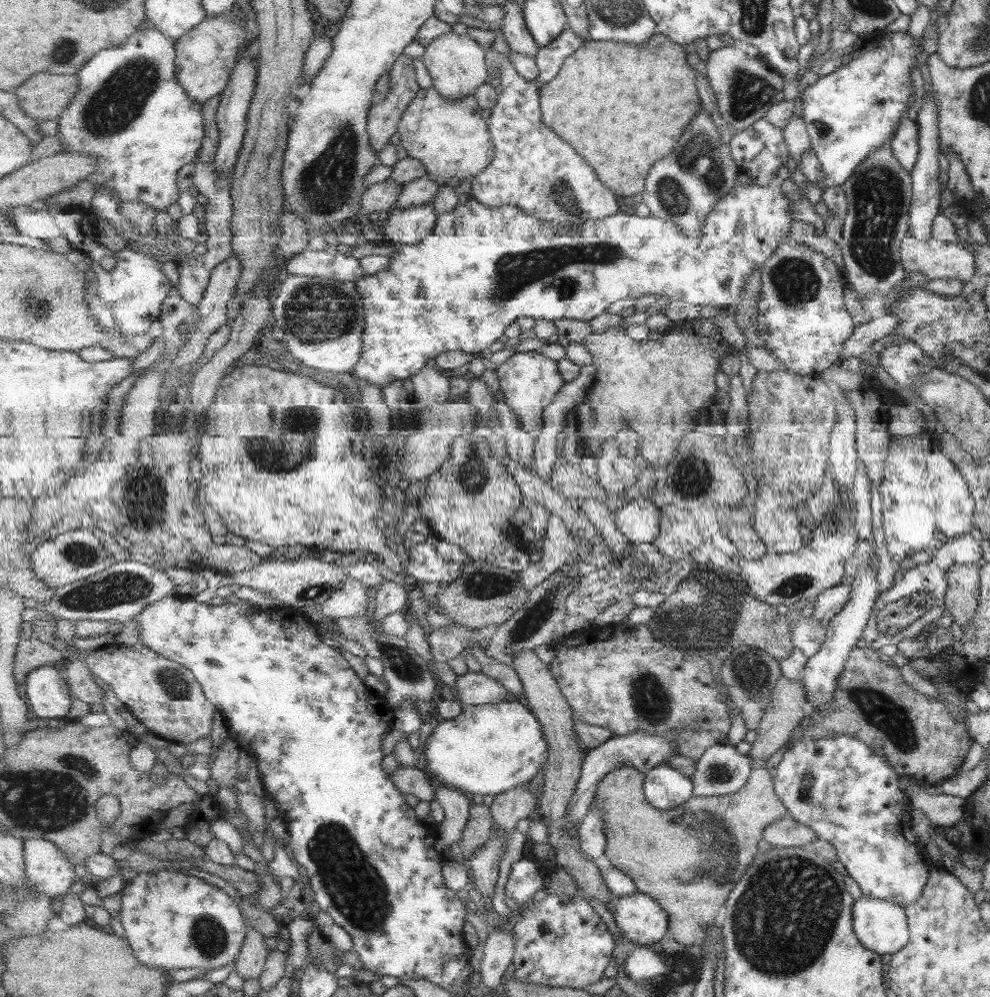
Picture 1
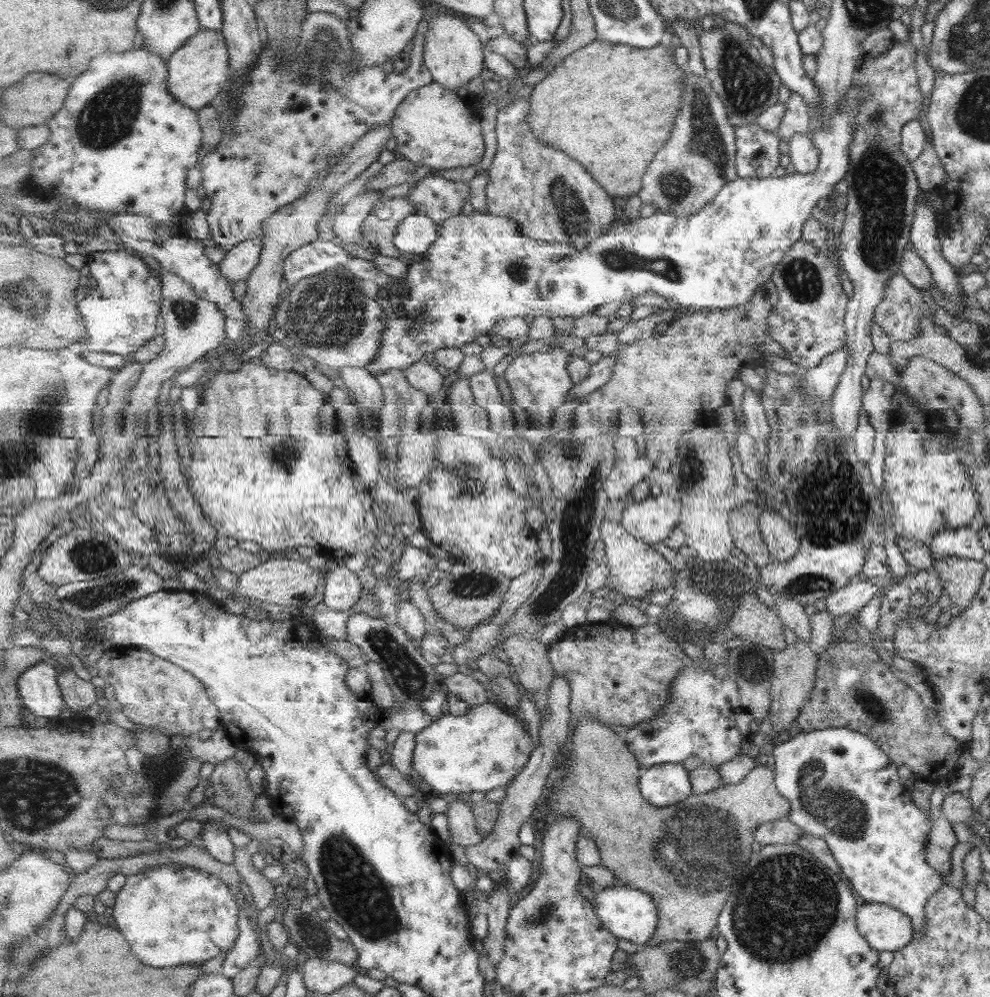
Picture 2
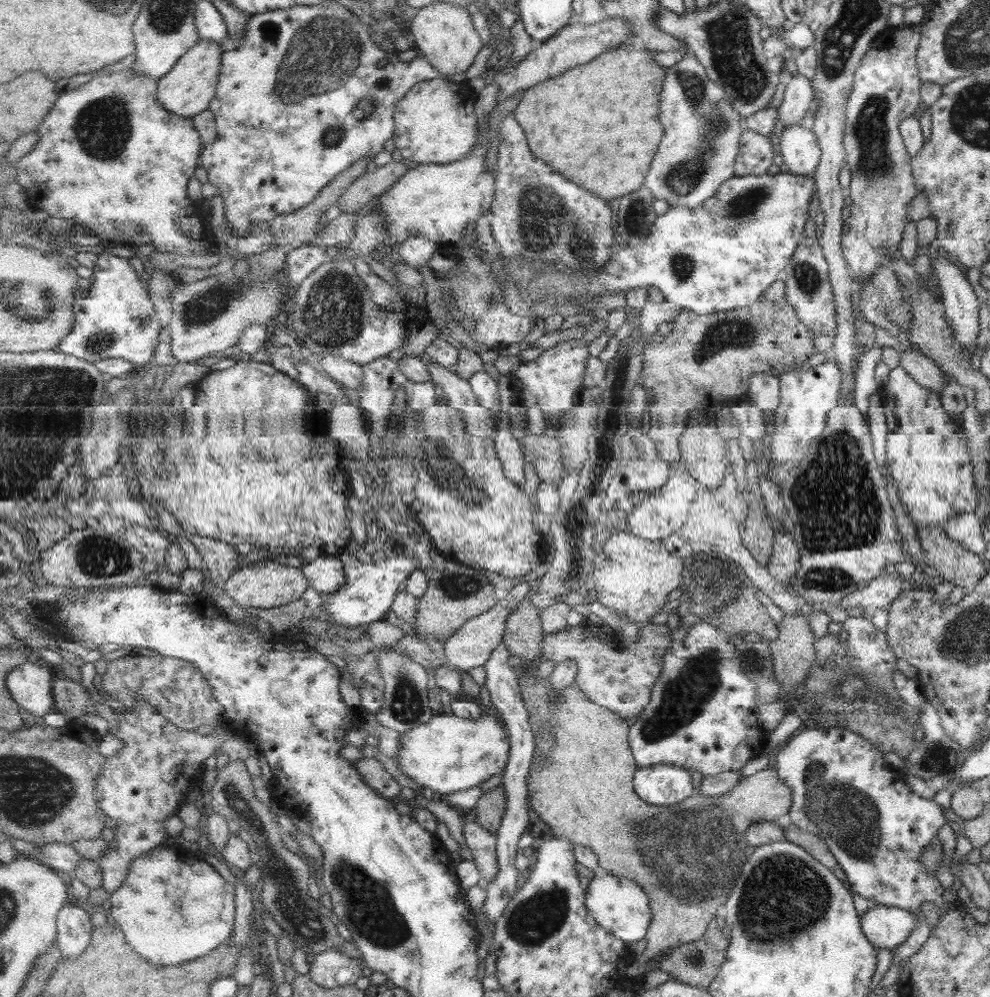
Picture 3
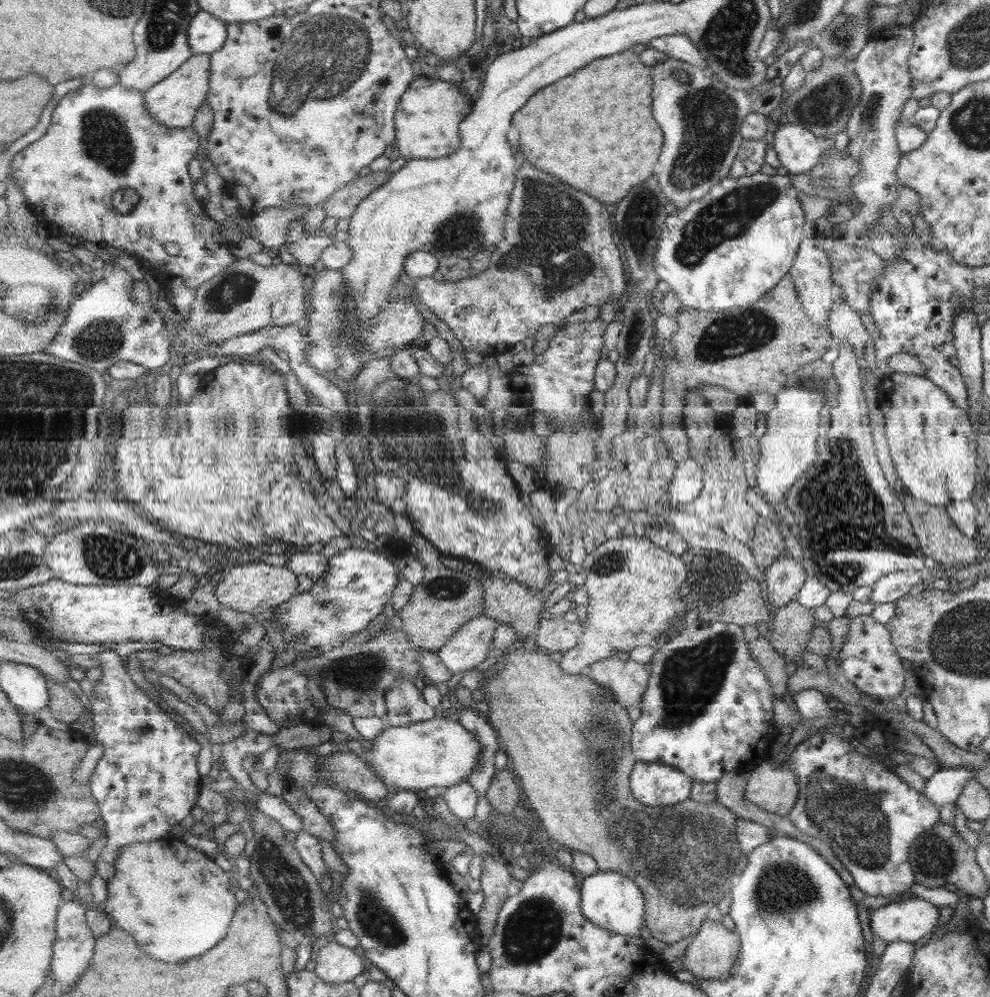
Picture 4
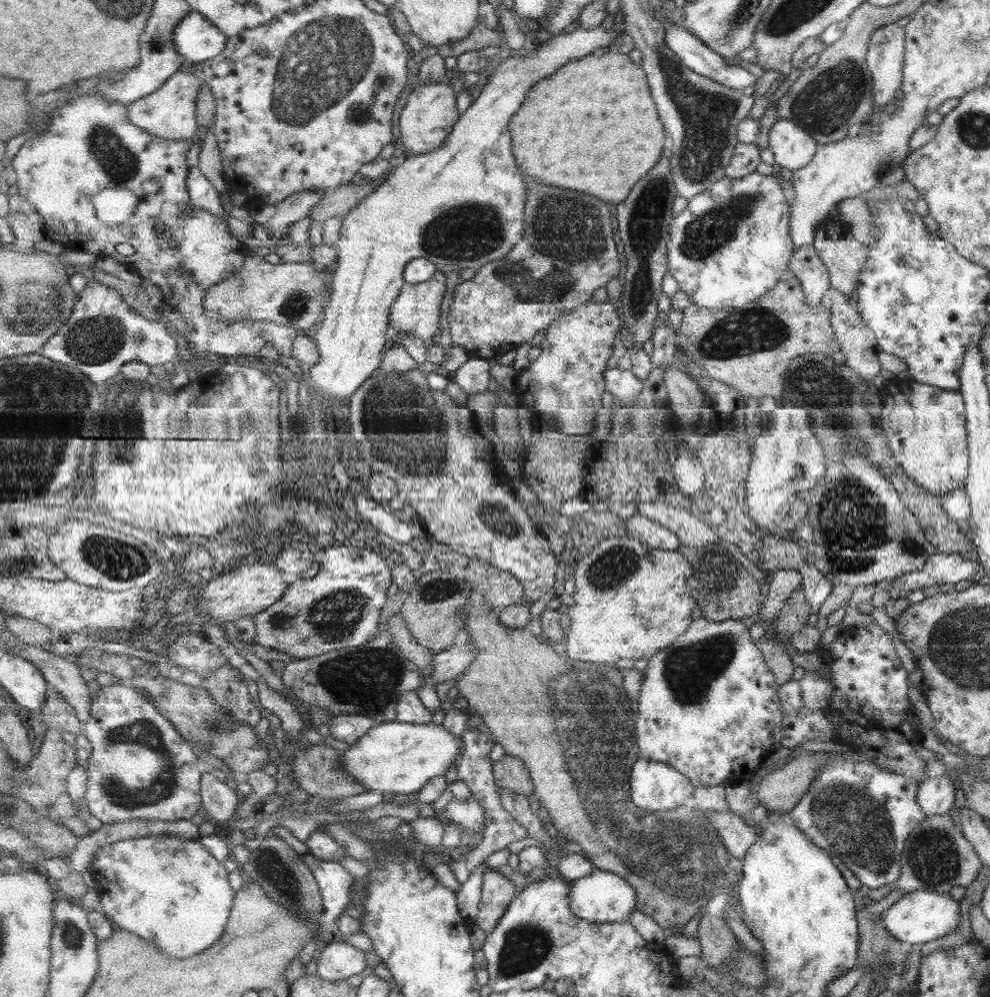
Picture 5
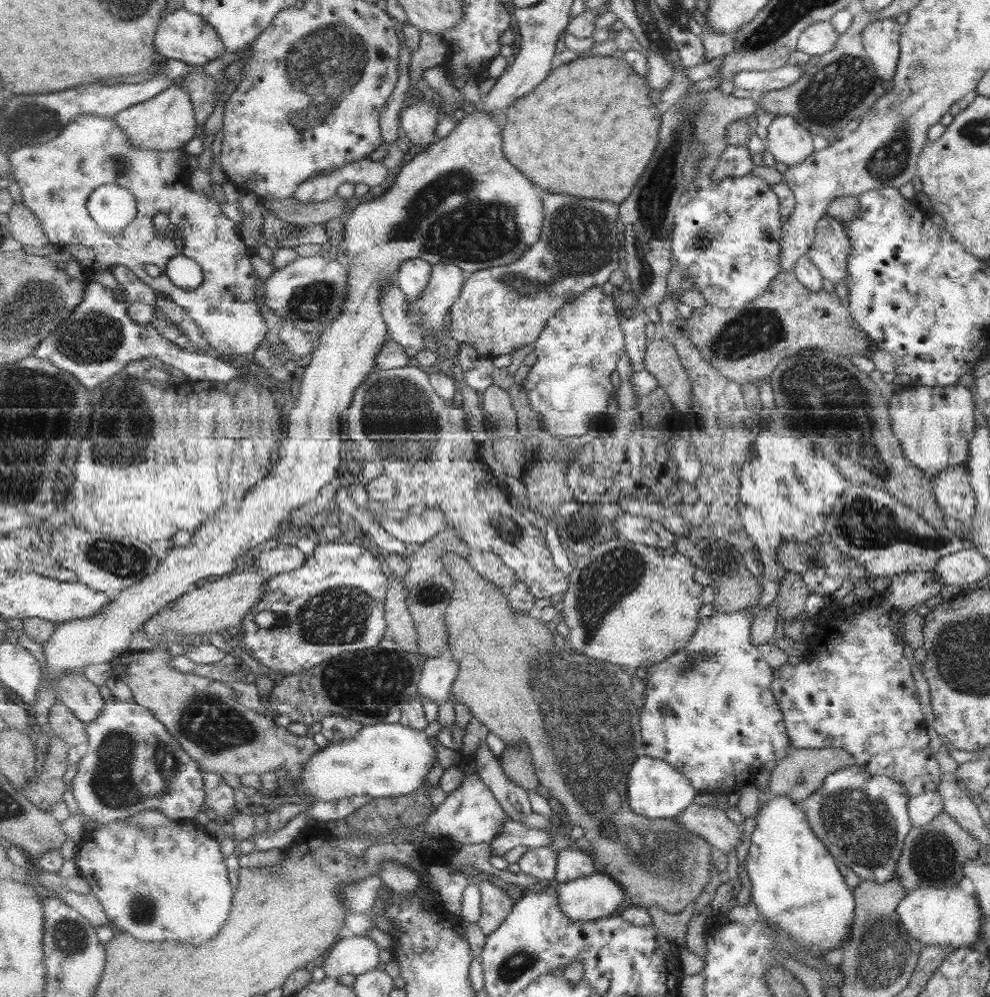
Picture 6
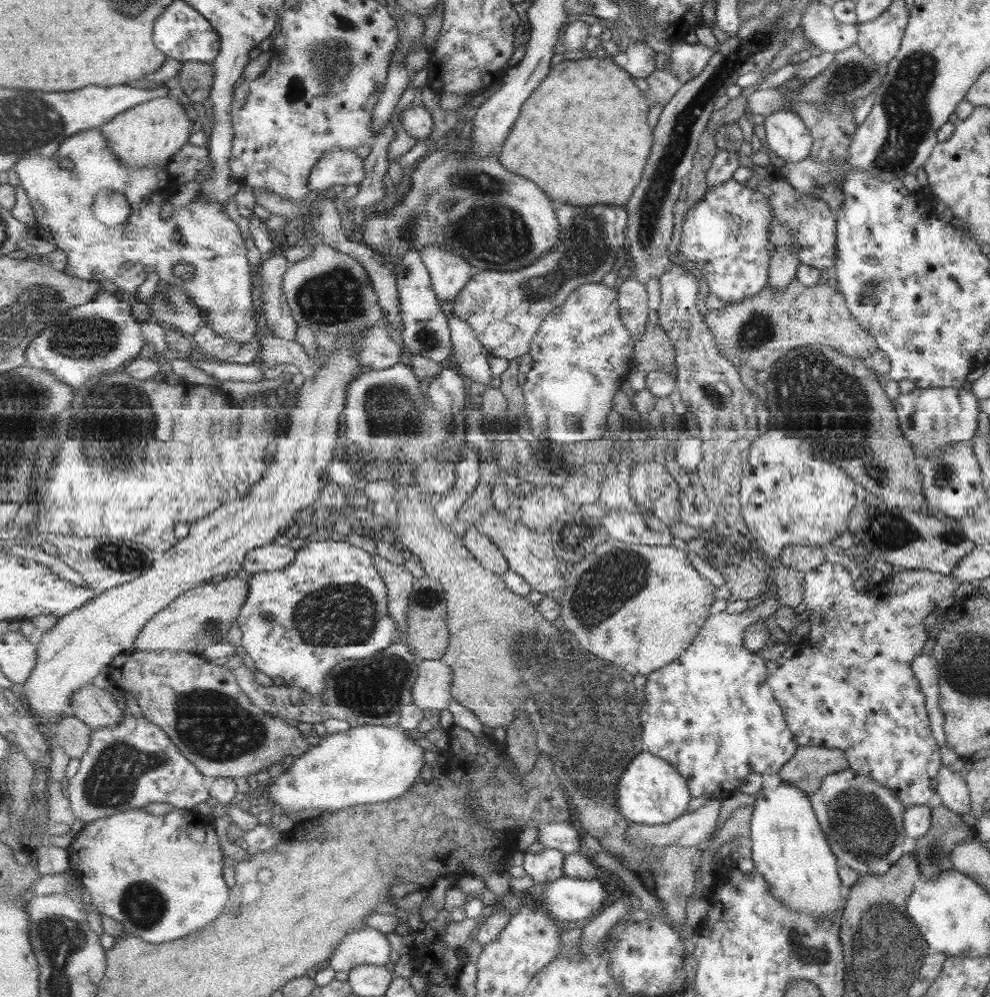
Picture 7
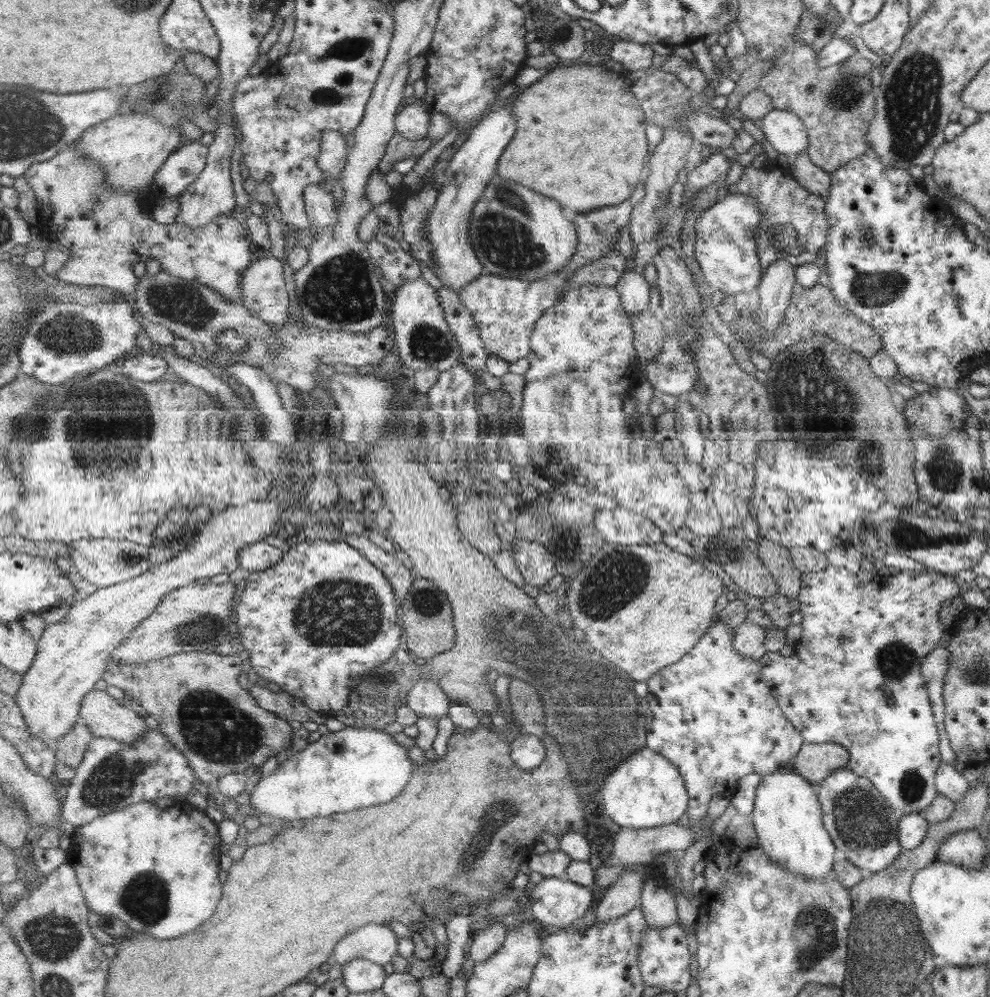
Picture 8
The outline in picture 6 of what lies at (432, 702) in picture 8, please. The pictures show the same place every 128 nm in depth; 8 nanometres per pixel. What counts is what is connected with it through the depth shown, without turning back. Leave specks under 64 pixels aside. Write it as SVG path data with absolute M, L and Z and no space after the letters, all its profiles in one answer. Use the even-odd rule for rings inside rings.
M450 655L425 658L418 692L437 704L449 702L449 696L459 672L459 664L454 662Z

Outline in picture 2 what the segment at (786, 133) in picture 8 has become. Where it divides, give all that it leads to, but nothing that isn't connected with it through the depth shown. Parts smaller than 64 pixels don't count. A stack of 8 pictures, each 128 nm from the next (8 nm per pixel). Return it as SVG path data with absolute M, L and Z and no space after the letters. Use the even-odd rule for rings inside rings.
M794 134L788 143L788 160L795 173L812 173L818 165L819 151L813 146L812 135Z

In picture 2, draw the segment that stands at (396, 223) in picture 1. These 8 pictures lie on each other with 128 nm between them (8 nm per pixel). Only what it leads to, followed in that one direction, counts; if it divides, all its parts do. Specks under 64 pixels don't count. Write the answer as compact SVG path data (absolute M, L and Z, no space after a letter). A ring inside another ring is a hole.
M413 213L399 223L392 242L398 250L424 255L437 235L438 226L433 219Z

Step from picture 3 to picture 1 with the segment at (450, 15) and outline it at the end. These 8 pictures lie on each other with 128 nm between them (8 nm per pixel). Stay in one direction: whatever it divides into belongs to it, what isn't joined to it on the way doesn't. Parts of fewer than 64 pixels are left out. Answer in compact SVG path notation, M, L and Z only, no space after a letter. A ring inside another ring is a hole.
M451 31L436 38L432 45L426 47L426 52L421 58L431 74L432 87L437 89L447 100L461 100L471 96L481 84L487 83L486 51L479 44L476 36L469 34L459 35Z

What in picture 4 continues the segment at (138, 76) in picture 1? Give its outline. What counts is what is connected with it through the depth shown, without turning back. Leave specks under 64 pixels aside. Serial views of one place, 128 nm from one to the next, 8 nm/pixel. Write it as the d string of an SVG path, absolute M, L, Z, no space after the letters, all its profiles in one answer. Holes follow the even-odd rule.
M89 82L89 84L83 84L81 88L75 91L69 91L61 98L52 112L52 120L46 133L39 140L29 144L22 151L14 155L10 170L20 192L35 206L39 217L39 222L37 223L39 223L42 228L48 228L49 225L49 229L53 230L57 238L59 234L65 233L71 242L97 242L97 244L101 244L103 248L111 247L118 250L125 250L125 252L129 252L128 256L139 256L141 258L141 265L156 274L157 278L161 280L162 285L169 286L169 284L172 284L177 287L177 295L174 298L174 303L179 315L183 315L182 320L187 320L190 316L191 304L195 302L195 292L199 290L200 286L236 263L235 257L233 257L233 250L237 243L225 240L225 236L221 234L221 223L209 217L209 214L205 212L204 205L199 202L194 193L190 164L198 155L201 155L203 148L204 140L193 126L187 128L169 128L164 124L155 122L155 120L151 118L151 114L147 112L146 98L141 91L126 88L120 82L110 88L97 88L97 86ZM122 189L135 190L140 196L140 201L137 203L135 210L133 210L133 214L121 216L117 210L114 210L112 198L117 190L121 191ZM167 242L174 242L180 248L180 252L176 256L171 256L171 254L165 250L165 244L167 244Z

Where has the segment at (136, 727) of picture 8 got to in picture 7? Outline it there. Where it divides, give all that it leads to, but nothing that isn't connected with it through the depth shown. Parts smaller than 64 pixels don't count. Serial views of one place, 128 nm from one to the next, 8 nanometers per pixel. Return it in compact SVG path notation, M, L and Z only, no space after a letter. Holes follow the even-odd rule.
M92 683L74 694L73 709L74 715L95 731L118 725L127 714L127 709L117 706L111 693Z

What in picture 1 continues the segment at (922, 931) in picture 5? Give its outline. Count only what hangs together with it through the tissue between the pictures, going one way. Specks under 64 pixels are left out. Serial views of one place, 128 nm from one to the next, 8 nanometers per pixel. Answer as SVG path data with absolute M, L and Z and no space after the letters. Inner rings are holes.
M859 897L851 905L853 934L877 954L893 954L908 941L904 909L891 901Z

